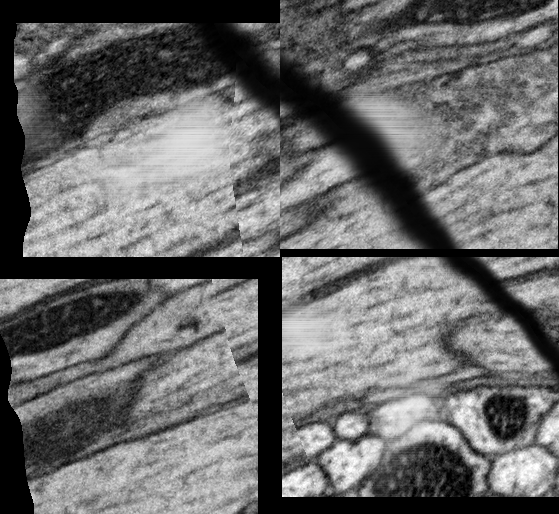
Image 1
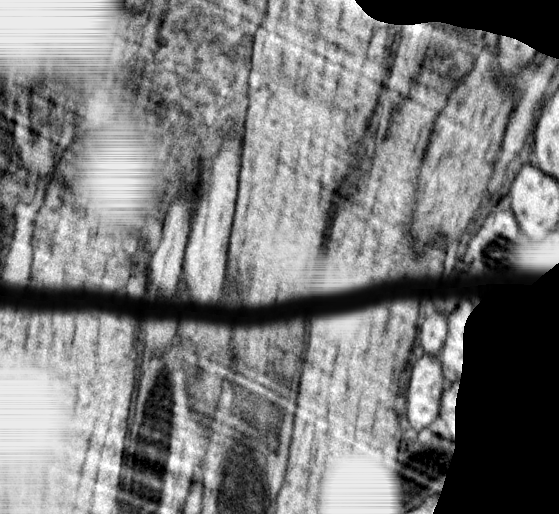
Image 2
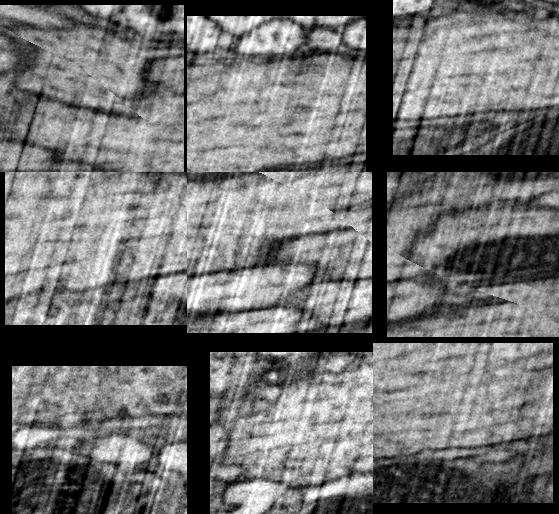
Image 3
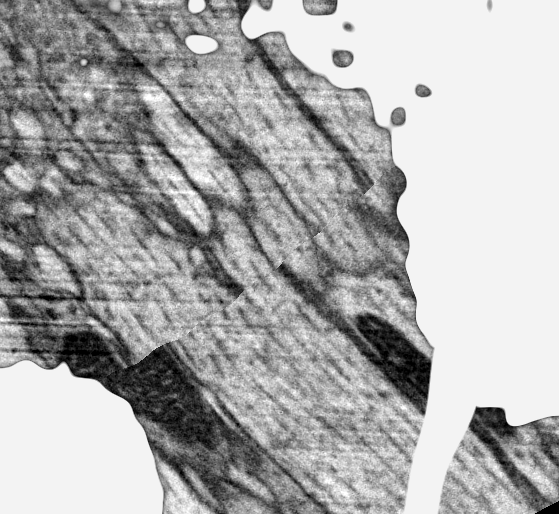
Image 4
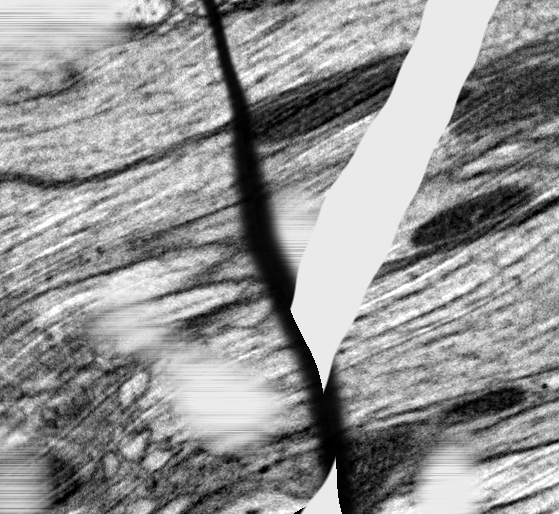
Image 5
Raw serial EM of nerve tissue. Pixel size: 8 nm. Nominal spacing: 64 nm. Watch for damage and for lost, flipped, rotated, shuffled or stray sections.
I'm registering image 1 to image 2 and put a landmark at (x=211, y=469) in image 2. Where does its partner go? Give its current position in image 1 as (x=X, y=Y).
(x=94, y=378)

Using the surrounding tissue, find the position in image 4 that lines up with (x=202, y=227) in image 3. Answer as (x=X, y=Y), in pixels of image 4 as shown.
(x=248, y=114)

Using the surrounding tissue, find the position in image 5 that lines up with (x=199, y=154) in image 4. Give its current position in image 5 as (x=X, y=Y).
(x=178, y=268)

